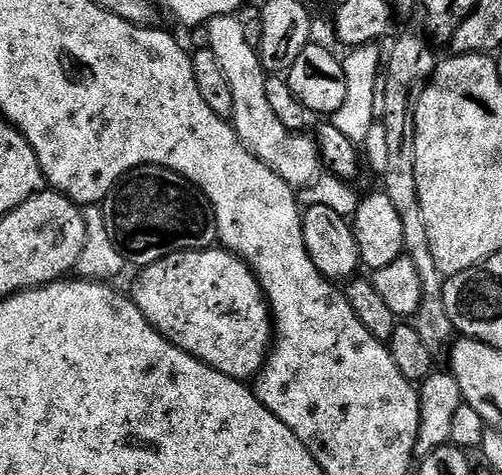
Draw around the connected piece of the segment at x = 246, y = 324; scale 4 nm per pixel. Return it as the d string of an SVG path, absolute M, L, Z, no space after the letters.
M225 249L181 251L166 255L137 273L132 290L134 303L172 345L233 379L250 381L262 370L272 346L272 316L258 278L243 259Z

